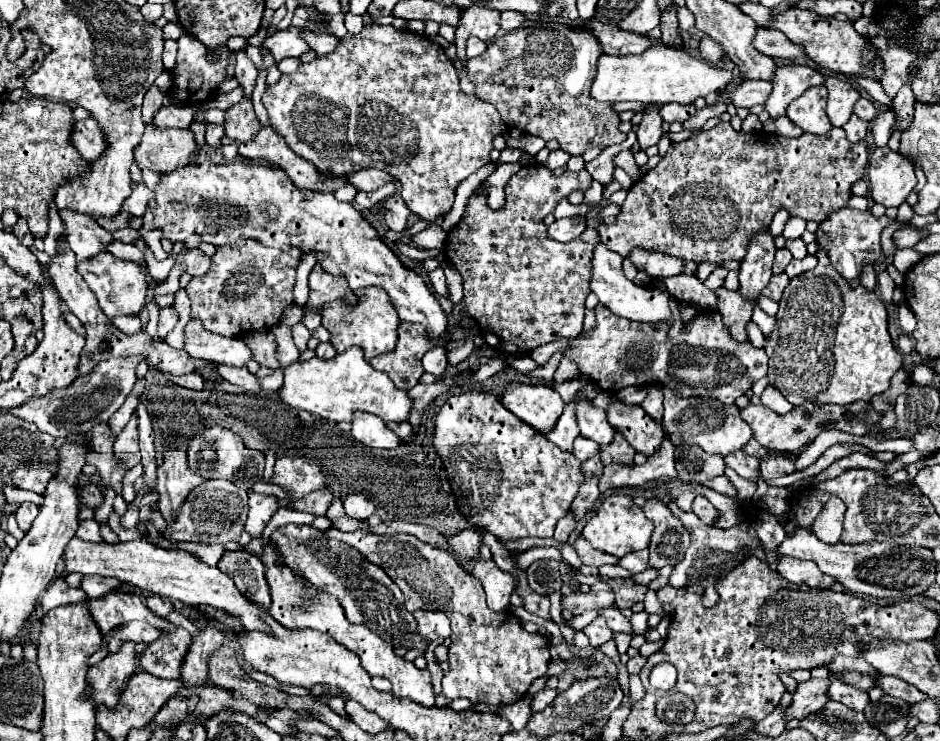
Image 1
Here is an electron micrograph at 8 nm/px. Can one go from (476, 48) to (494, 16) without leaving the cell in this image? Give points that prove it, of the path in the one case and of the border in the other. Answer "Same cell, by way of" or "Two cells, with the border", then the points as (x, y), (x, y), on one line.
Two cells, with the border (469, 60), (468, 57), (466, 57), (466, 47), (468, 39), (474, 36), (475, 38), (481, 39), (483, 42), (487, 42)

